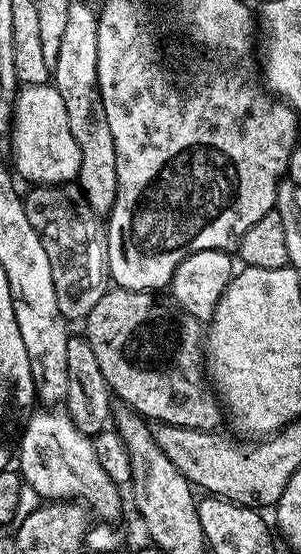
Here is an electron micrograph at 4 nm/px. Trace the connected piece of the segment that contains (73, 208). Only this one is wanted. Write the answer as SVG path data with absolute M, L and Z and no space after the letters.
M77 182L43 183L29 190L24 195L28 221L32 221L32 229L36 229L48 252L52 282L56 285L56 305L60 305L60 313L68 321L84 321L108 290L103 220L90 208Z

